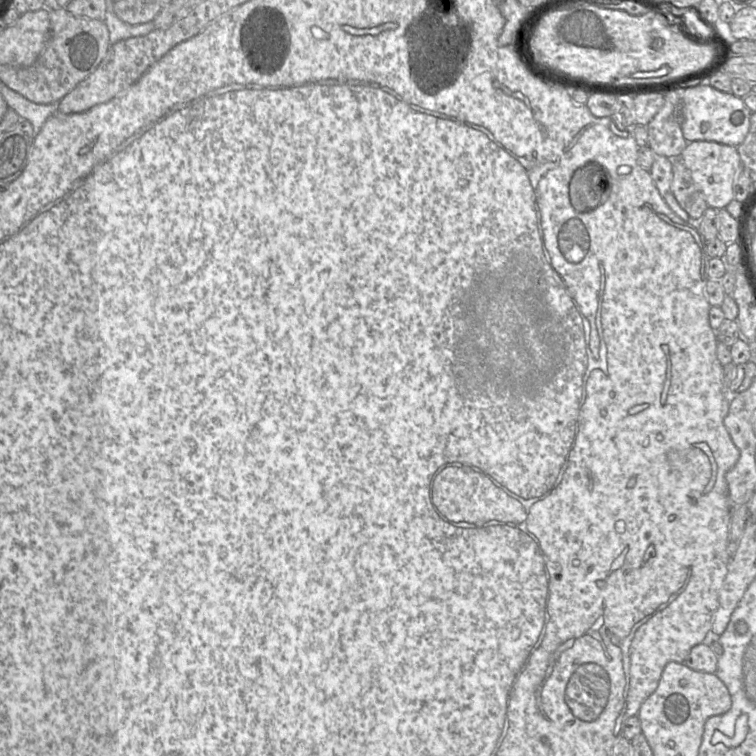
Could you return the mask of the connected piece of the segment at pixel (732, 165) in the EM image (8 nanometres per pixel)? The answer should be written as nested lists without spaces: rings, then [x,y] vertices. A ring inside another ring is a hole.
[[[710,141],[688,142],[680,155],[680,160],[703,193],[708,207],[719,210],[734,199],[734,181],[741,166],[737,147]]]

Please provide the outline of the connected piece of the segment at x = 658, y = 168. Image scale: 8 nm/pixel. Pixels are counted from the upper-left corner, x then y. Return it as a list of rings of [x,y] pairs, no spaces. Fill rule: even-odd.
[[[656,155],[650,169],[651,178],[668,206],[684,221],[689,221],[689,214],[679,205],[671,190],[673,180],[673,160]]]

